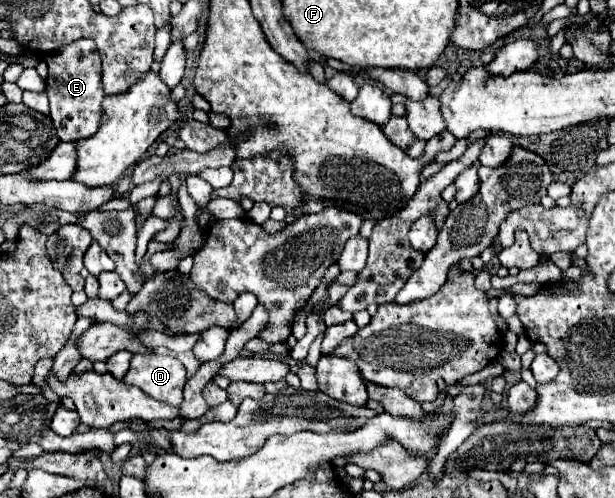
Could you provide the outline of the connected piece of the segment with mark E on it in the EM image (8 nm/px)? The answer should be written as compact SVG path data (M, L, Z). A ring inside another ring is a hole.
M76 40L64 46L60 52L50 52L44 56L48 62L50 74L46 78L46 94L50 100L50 118L56 128L56 134L62 142L74 142L80 138L90 138L100 128L102 120L102 70L100 54L94 40Z

